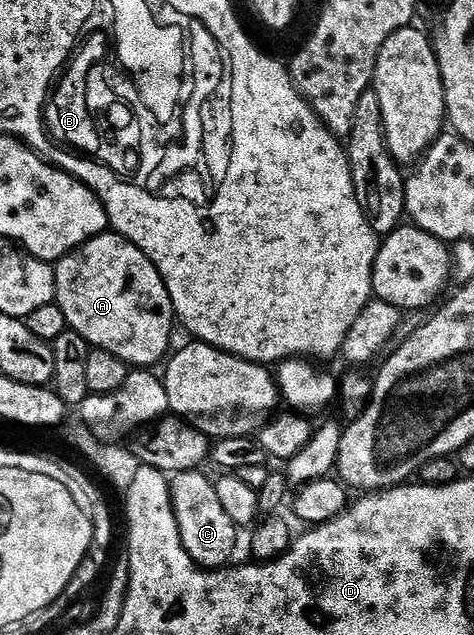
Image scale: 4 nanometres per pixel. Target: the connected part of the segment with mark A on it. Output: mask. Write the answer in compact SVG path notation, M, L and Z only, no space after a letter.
M106 231L97 237L89 238L89 240L80 245L79 248L75 248L71 253L65 254L65 256L54 262L54 266L55 282L57 283L55 305L57 309L63 312L64 319L68 321L66 324L70 326L72 330L80 333L80 335L87 340L91 349L109 351L109 355L117 355L117 359L121 359L128 367L155 367L155 364L157 364L159 360L162 362L164 358L168 356L169 350L167 351L167 348L171 345L171 328L176 328L177 325L175 308L169 299L169 291L165 287L165 283L161 279L157 267L153 267L153 263L149 263L147 256L133 243L129 243L124 237L119 236L119 234L114 231Z

